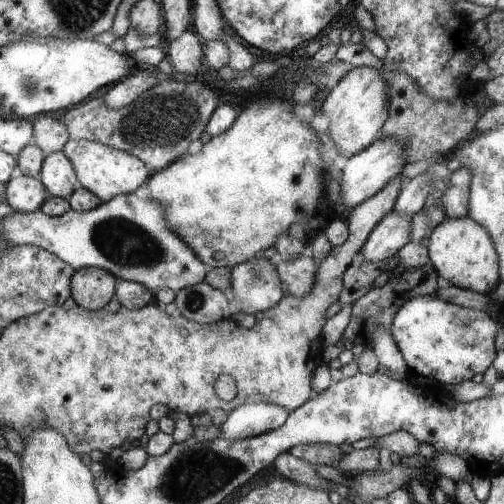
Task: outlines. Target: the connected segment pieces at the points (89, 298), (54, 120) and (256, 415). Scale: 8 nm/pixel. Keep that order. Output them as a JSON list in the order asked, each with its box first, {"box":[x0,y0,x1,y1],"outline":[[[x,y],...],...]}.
[{"box":[71,267,116,311],"outline":[[[96,267],[78,269],[73,274],[71,296],[81,307],[89,311],[104,308],[116,288],[116,277]]]},{"box":[33,114,70,155],"outline":[[[48,114],[36,118],[33,123],[34,142],[46,155],[62,151],[70,140],[69,128],[62,122],[60,116]]]},{"box":[220,401,289,441],"outline":[[[256,401],[245,405],[240,405],[237,409],[229,412],[227,420],[220,427],[220,439],[228,439],[231,441],[241,441],[249,439],[264,433],[280,428],[285,423],[285,419],[289,415],[287,408],[273,405],[264,401]]]}]

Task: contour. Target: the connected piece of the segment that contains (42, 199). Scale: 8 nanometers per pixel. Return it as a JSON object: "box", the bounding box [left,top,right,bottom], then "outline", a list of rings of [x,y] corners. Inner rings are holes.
{"box":[5,173,47,213],"outline":[[[20,173],[5,184],[5,197],[8,204],[21,213],[37,211],[47,201],[44,183]]]}

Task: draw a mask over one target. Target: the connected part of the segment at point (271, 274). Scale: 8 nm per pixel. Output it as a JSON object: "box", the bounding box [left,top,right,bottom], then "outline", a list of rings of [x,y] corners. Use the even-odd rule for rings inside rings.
{"box":[230,258,287,314],"outline":[[[254,258],[233,266],[230,272],[234,302],[246,314],[265,313],[287,293],[273,260]]]}

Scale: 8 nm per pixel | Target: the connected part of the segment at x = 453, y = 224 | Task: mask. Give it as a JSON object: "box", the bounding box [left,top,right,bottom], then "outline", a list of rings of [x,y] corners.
{"box":[428,217,499,295],"outline":[[[472,217],[446,218],[437,224],[428,236],[430,265],[436,269],[443,283],[468,289],[477,293],[492,295],[499,283],[498,255],[490,233]]]}

